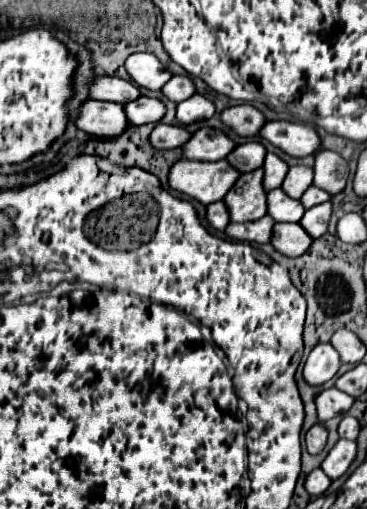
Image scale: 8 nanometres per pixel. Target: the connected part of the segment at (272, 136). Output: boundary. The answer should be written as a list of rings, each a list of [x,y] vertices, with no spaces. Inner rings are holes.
[[[283,120],[265,122],[265,126],[259,130],[259,136],[295,158],[303,158],[319,150],[317,132],[305,124],[283,122]]]

